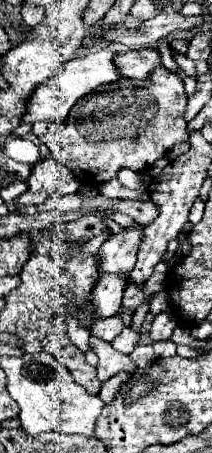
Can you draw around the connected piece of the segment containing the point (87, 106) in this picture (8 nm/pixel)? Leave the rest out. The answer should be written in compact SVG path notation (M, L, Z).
M156 68L150 80L122 78L118 84L108 84L90 92L74 104L66 118L66 128L56 134L44 134L40 140L54 150L54 160L68 168L80 182L80 186L102 184L116 178L120 168L146 170L158 158L180 142L188 140L188 128L184 120L188 96L184 82L178 74Z

